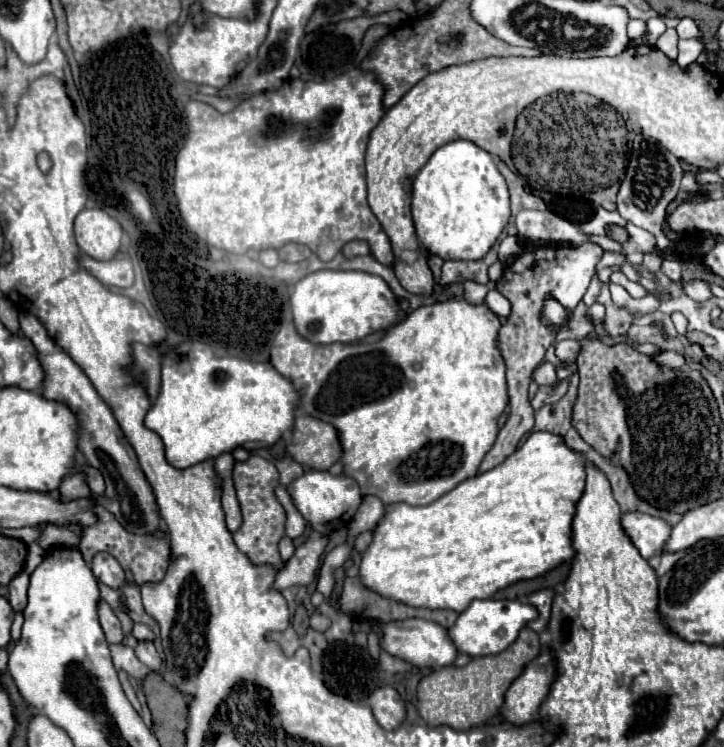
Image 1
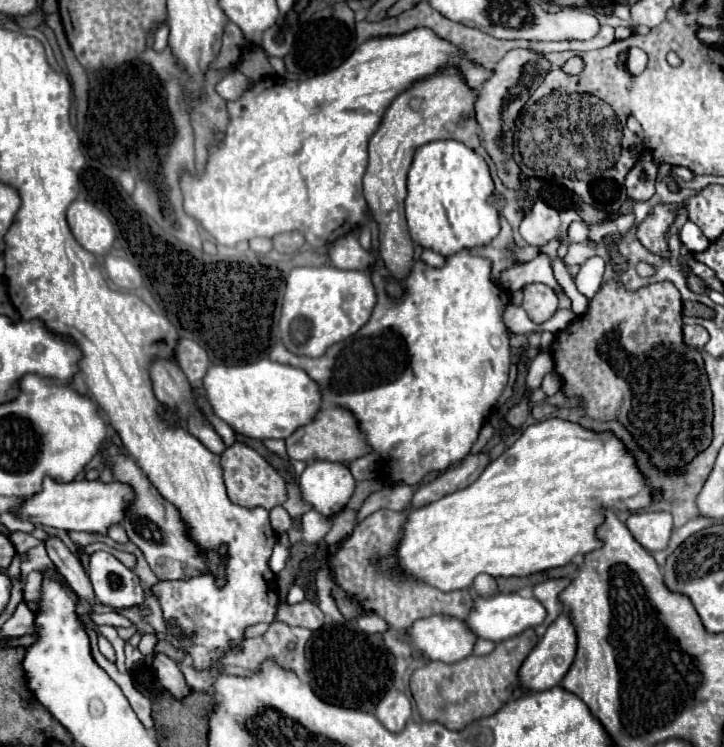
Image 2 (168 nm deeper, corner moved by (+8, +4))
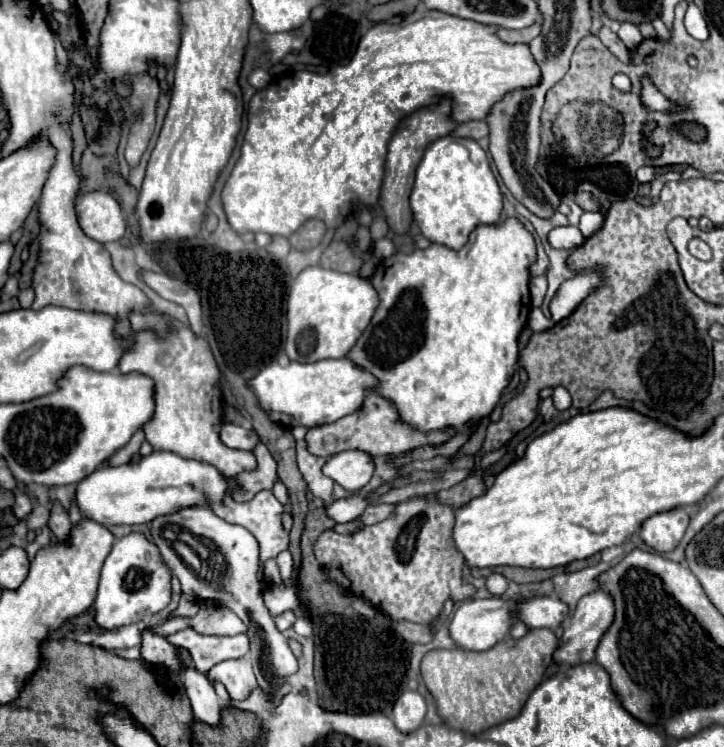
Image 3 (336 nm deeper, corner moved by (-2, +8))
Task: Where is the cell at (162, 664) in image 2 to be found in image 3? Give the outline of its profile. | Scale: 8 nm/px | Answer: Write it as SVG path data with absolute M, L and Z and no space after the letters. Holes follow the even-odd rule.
M194 667L184 669L182 679L184 679L184 689L190 699L194 717L208 725L220 723L220 701L216 697L214 687L210 685L210 681Z

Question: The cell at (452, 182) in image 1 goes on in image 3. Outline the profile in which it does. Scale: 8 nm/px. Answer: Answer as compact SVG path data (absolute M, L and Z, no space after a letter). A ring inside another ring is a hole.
M452 135L430 143L416 169L410 207L422 235L448 249L462 249L476 227L498 223L502 215L502 193L484 149L474 139Z

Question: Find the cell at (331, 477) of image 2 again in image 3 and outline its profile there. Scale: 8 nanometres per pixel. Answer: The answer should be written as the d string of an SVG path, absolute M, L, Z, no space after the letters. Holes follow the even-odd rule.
M362 451L336 453L322 467L322 473L326 477L330 477L334 483L338 483L350 493L360 491L370 481L372 471L372 457Z

